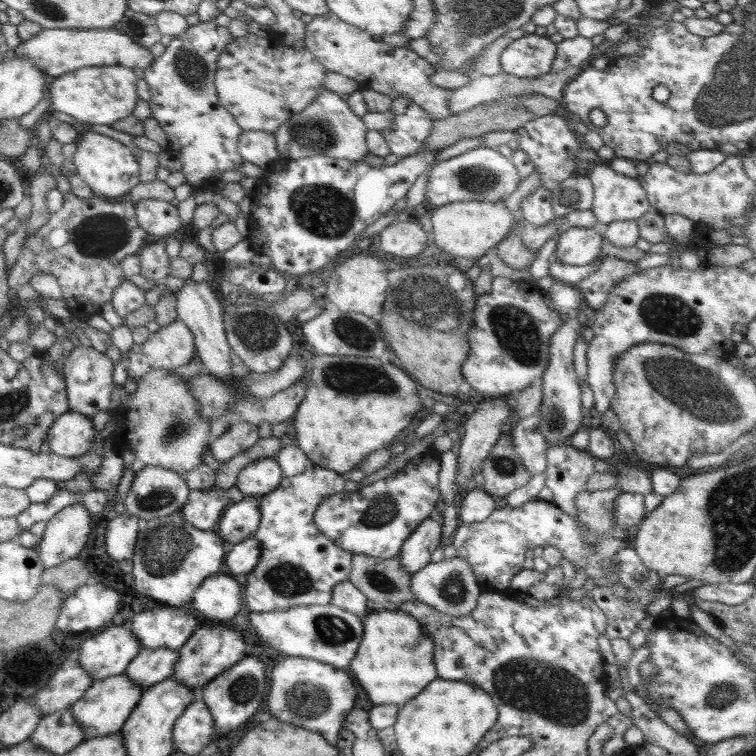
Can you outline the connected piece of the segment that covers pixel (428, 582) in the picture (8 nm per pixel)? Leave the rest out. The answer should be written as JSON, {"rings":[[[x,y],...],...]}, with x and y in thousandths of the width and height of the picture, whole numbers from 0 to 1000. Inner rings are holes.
{"rings":[[[608,735],[585,739],[581,743],[569,743],[544,761],[541,767],[542,780],[545,780],[549,794],[556,794],[558,799],[566,799],[577,810],[585,810],[590,815],[601,815],[604,819],[608,815],[619,815],[627,807],[638,782],[624,751]]]}

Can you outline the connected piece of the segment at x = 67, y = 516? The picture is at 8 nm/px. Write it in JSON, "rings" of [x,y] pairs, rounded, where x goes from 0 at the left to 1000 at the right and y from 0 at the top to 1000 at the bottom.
{"rings":[[[106,667],[82,672],[61,689],[58,706],[42,724],[53,735],[58,753],[102,738],[116,717],[120,689],[119,680]]]}

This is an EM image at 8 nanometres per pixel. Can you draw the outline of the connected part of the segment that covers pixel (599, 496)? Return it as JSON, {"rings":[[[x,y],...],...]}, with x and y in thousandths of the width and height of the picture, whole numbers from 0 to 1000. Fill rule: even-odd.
{"rings":[[[807,646],[807,648],[788,648],[788,651],[778,647],[762,655],[762,680],[771,693],[787,706],[803,706],[810,700],[812,690],[812,660],[823,652],[820,646]]]}

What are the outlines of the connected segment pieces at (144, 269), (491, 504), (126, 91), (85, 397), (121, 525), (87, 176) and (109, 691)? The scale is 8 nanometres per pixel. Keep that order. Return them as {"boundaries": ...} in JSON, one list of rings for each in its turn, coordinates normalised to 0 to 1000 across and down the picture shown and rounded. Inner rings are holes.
{"boundaries":[[[[205,316],[196,324],[188,327],[183,333],[187,344],[187,358],[184,362],[190,365],[193,374],[200,380],[212,374],[214,368],[224,364],[225,343],[218,332],[217,317]]],[[[630,646],[615,649],[607,671],[608,688],[615,693],[627,693],[643,688],[656,672],[657,659],[647,655],[640,647]]],[[[149,86],[138,89],[108,89],[79,99],[63,108],[66,122],[66,147],[85,148],[106,161],[116,164],[142,164],[173,152],[183,127],[181,102],[169,89]]],[[[101,452],[85,476],[81,489],[89,512],[93,544],[103,545],[107,550],[122,556],[128,545],[143,542],[148,532],[148,520],[152,517],[152,507],[148,504],[151,481],[140,467]]],[[[165,677],[146,688],[140,704],[140,728],[156,743],[175,743],[183,713],[185,685]]],[[[120,172],[106,175],[101,188],[103,193],[97,205],[101,228],[123,257],[147,266],[169,263],[175,249],[185,242],[183,208],[156,185]]],[[[165,890],[156,894],[144,894],[144,897],[138,897],[136,899],[122,901],[111,919],[93,935],[95,947],[101,950],[101,955],[106,958],[108,968],[111,968],[111,979],[157,968],[164,960],[164,954],[175,943],[175,938],[185,927],[190,913],[190,910],[176,905]]]]}

